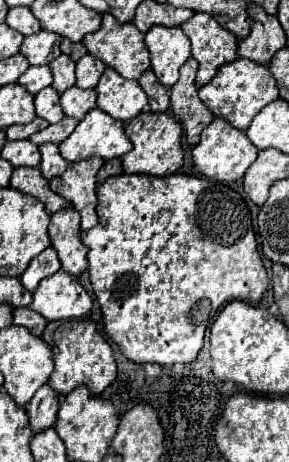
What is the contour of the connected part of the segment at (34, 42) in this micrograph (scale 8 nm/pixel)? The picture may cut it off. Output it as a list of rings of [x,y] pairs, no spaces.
[[[40,30],[38,34],[32,34],[32,36],[24,38],[24,42],[20,46],[20,52],[34,66],[50,64],[60,54],[60,36]]]

